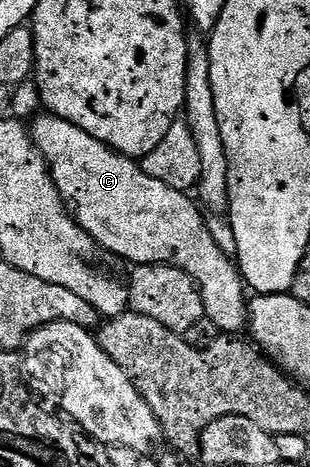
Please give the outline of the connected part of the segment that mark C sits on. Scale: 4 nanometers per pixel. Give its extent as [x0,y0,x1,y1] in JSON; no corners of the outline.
[29,115,249,335]

